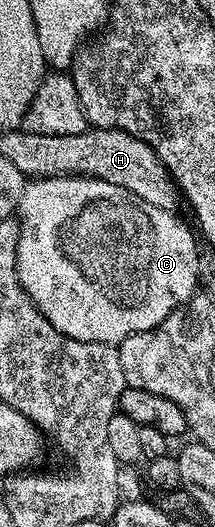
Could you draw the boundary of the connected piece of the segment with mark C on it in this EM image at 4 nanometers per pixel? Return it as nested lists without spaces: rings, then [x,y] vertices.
[[[36,177],[28,180],[23,186],[23,194],[19,199],[17,218],[19,220],[20,235],[16,247],[16,273],[21,287],[28,293],[29,299],[62,335],[69,339],[82,341],[96,341],[101,344],[115,345],[124,341],[129,335],[156,329],[174,309],[184,305],[196,292],[195,280],[199,277],[199,249],[195,246],[196,234],[183,221],[175,218],[176,214],[169,209],[162,209],[145,199],[141,195],[133,195],[125,187],[117,187],[113,183],[105,183],[96,177]]]

